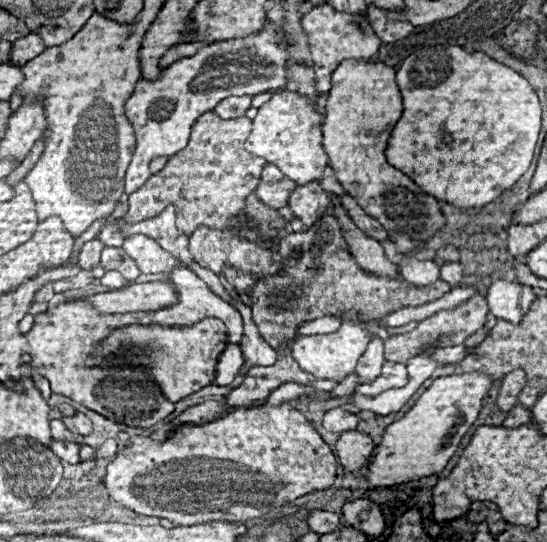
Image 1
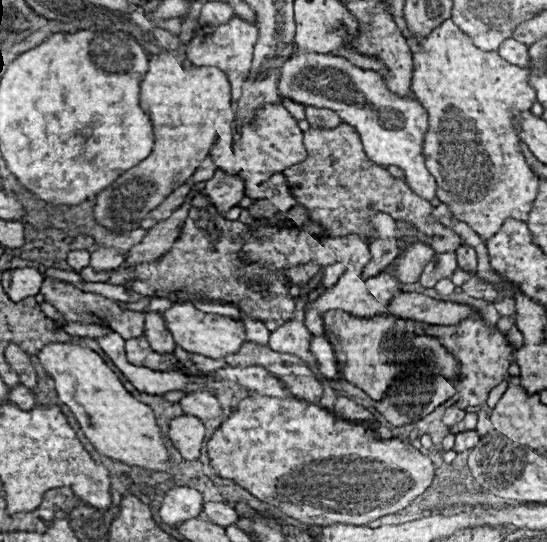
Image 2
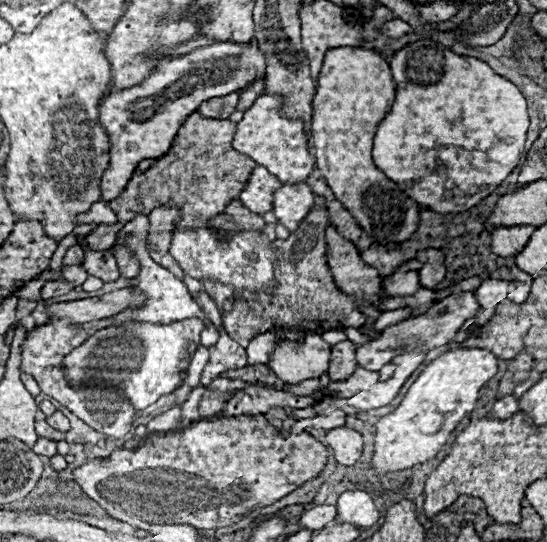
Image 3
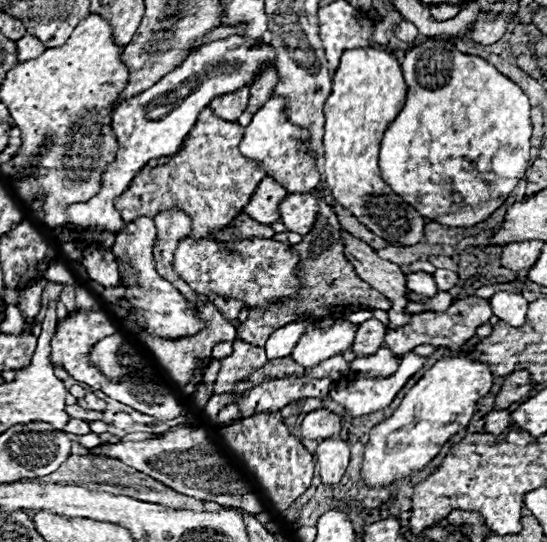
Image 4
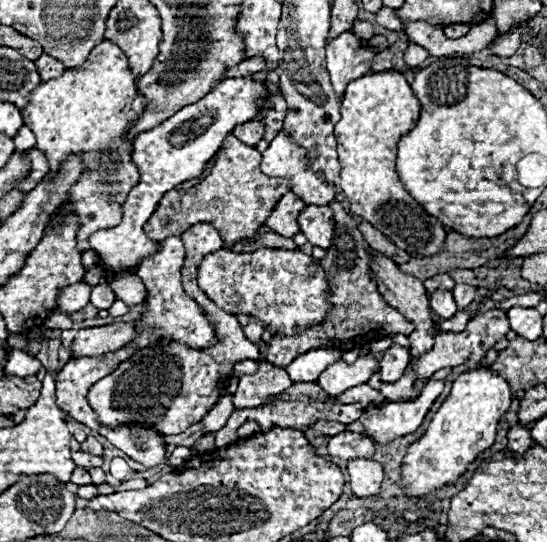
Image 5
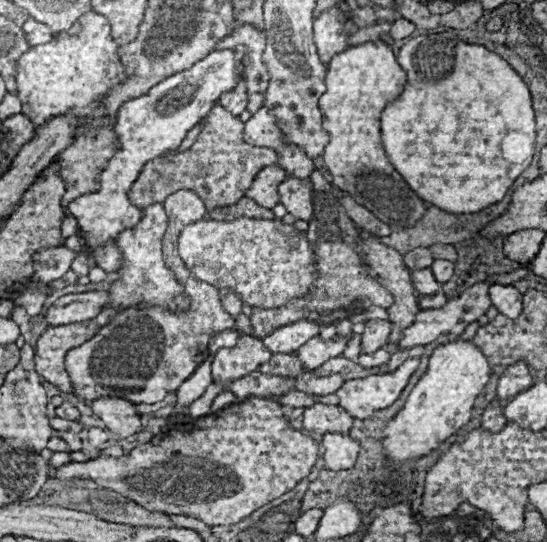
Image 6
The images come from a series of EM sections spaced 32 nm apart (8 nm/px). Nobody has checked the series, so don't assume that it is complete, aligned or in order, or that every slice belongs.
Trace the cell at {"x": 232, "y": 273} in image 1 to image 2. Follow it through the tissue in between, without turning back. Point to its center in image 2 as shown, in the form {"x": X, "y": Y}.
{"x": 300, "y": 274}

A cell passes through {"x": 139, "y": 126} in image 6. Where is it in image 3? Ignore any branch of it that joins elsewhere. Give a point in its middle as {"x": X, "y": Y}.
{"x": 140, "y": 123}

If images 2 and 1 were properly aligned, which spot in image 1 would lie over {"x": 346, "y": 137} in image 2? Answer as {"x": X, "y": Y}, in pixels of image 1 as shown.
{"x": 207, "y": 125}

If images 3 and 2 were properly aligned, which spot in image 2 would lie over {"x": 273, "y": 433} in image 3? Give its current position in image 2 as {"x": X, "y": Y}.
{"x": 241, "y": 412}

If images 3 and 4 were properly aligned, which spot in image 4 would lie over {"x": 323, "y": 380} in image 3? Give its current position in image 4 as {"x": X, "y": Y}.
{"x": 345, "y": 361}

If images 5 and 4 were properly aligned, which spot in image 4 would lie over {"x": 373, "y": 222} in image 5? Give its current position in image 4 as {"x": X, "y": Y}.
{"x": 352, "y": 210}

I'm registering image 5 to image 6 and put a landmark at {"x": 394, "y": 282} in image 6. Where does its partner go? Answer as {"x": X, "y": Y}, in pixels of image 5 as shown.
{"x": 414, "y": 308}

